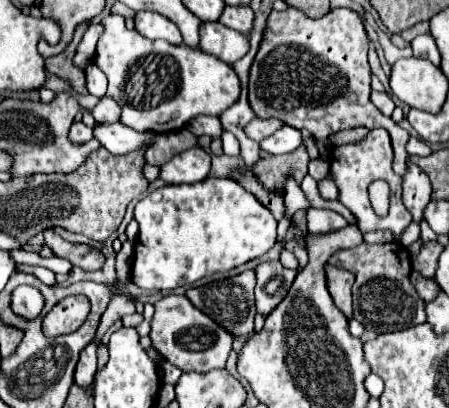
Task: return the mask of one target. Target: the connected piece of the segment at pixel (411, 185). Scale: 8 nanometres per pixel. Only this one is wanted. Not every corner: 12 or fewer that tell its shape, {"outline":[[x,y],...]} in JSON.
{"outline":[[409,162],[403,176],[403,202],[413,222],[423,220],[431,182]]}

